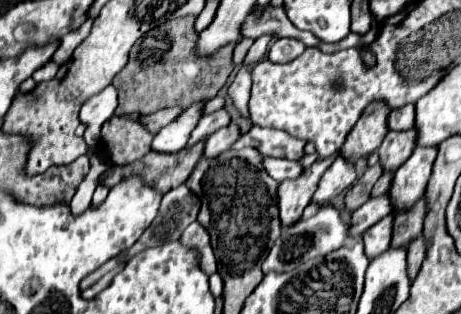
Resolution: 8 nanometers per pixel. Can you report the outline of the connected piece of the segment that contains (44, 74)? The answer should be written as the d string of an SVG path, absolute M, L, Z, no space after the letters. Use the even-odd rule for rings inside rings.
M48 63L48 65L40 67L40 69L32 75L32 79L34 79L36 83L40 83L40 81L48 81L48 79L52 79L52 77L56 75L56 71L58 71L58 65L56 65L56 63Z

